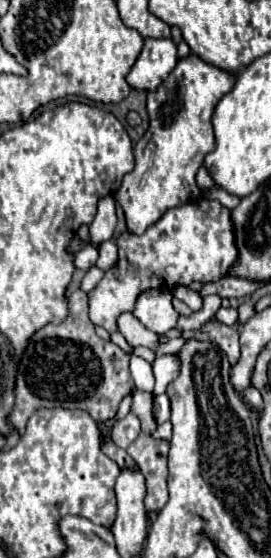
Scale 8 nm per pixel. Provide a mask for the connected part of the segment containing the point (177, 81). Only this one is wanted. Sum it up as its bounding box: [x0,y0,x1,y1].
[113,56,235,236]

